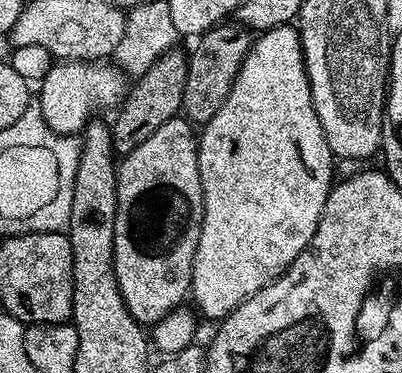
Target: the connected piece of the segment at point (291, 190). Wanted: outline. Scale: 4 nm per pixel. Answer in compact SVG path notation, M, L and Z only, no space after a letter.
M295 24L263 30L253 40L230 95L226 95L226 103L222 103L218 115L207 121L203 129L196 150L204 214L194 255L190 301L201 318L209 317L216 323L229 317L243 301L262 291L262 287L277 281L290 263L298 259L318 227L334 184L334 154L314 107L304 66L304 47Z

